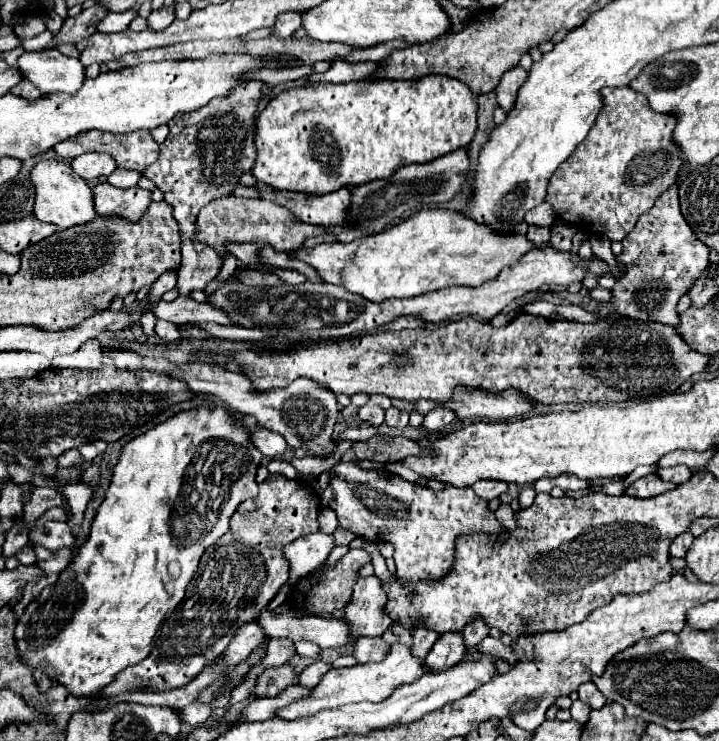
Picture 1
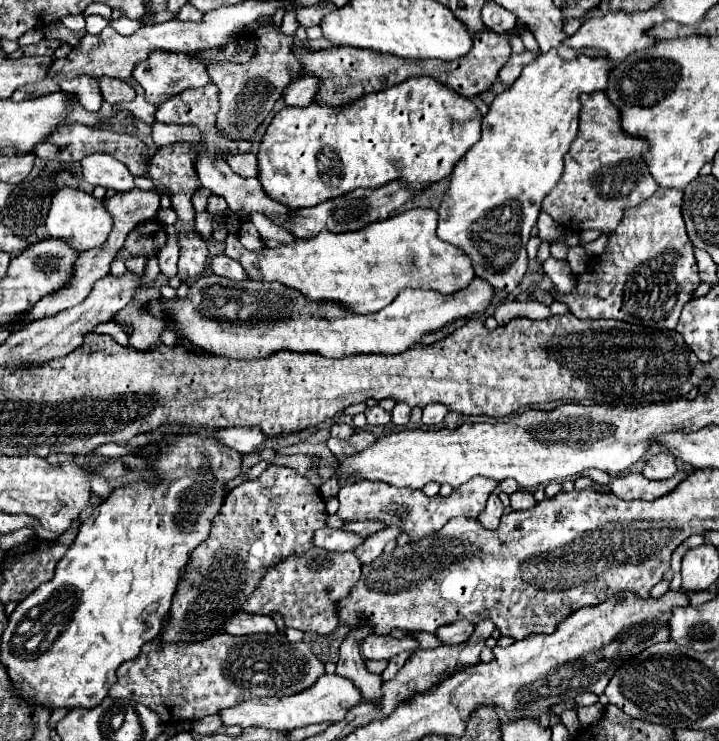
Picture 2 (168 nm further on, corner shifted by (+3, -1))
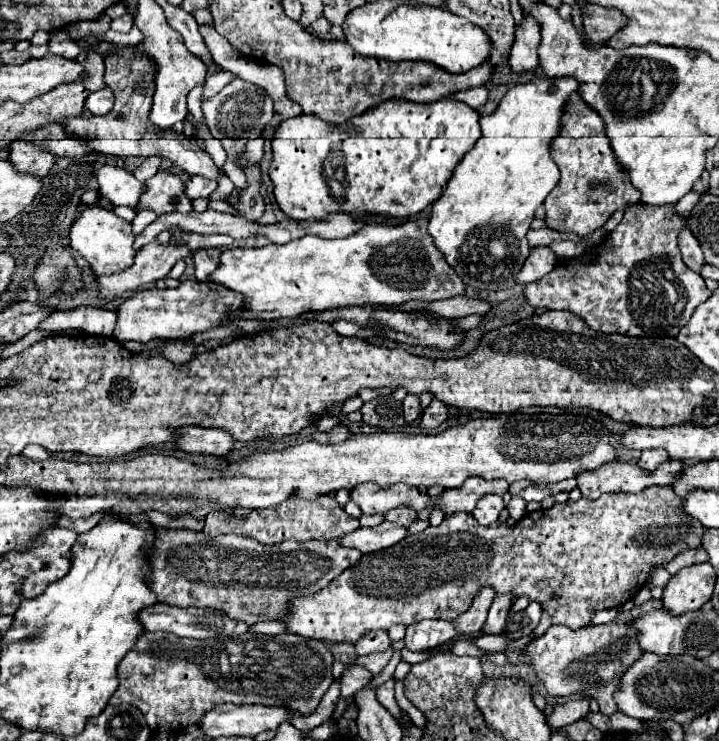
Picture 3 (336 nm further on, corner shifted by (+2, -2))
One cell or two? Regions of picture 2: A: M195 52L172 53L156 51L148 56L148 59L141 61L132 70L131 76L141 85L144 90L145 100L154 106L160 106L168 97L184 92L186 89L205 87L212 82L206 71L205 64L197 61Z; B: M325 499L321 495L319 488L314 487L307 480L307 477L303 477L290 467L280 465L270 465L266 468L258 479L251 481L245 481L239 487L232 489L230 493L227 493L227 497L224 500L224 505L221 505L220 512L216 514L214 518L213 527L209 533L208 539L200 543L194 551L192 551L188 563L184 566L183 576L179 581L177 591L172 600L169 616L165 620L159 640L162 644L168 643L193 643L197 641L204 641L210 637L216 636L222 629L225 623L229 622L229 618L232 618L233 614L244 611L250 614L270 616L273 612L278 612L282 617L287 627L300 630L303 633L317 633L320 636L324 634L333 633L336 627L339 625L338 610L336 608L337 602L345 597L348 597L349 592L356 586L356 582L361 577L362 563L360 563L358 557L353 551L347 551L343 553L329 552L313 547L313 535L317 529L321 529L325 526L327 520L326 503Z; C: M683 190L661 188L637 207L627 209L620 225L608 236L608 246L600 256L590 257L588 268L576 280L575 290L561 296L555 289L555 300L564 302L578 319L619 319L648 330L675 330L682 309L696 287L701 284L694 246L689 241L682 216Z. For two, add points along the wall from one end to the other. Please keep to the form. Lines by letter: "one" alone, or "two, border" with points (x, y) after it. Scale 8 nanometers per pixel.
A: one
B: two, border (312, 546), (303, 553), (288, 556), (272, 567), (240, 605), (241, 609)
C: one

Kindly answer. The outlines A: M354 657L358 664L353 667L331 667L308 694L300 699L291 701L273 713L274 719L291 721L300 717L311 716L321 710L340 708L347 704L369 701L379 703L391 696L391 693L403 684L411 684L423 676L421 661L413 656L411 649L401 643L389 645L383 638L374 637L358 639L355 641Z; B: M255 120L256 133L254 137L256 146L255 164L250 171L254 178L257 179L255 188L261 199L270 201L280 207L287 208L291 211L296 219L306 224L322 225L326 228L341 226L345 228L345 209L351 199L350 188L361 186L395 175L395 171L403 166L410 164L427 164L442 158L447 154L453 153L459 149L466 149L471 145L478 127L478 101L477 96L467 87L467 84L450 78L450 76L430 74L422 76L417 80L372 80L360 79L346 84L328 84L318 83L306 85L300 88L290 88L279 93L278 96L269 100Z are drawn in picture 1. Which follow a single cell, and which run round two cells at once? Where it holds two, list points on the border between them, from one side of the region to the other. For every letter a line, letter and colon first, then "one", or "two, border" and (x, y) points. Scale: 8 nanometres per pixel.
A: two, border (391, 645), (389, 651), (382, 659), (358, 663)
B: two, border (258, 182), (267, 183), (275, 189), (312, 195), (323, 195), (341, 187), (349, 189)

